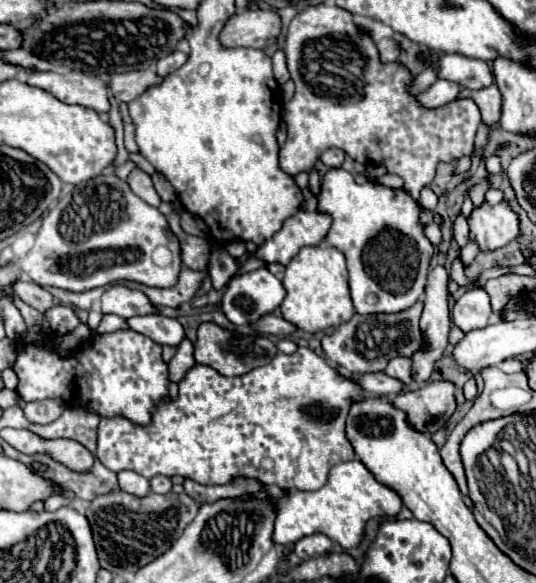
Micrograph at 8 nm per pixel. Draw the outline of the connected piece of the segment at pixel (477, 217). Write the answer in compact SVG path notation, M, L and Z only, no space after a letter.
M486 203L480 209L472 211L472 219L468 221L470 225L470 237L478 241L482 251L494 251L498 247L504 247L518 235L518 215L508 207L508 203L498 203L496 207L488 207Z

